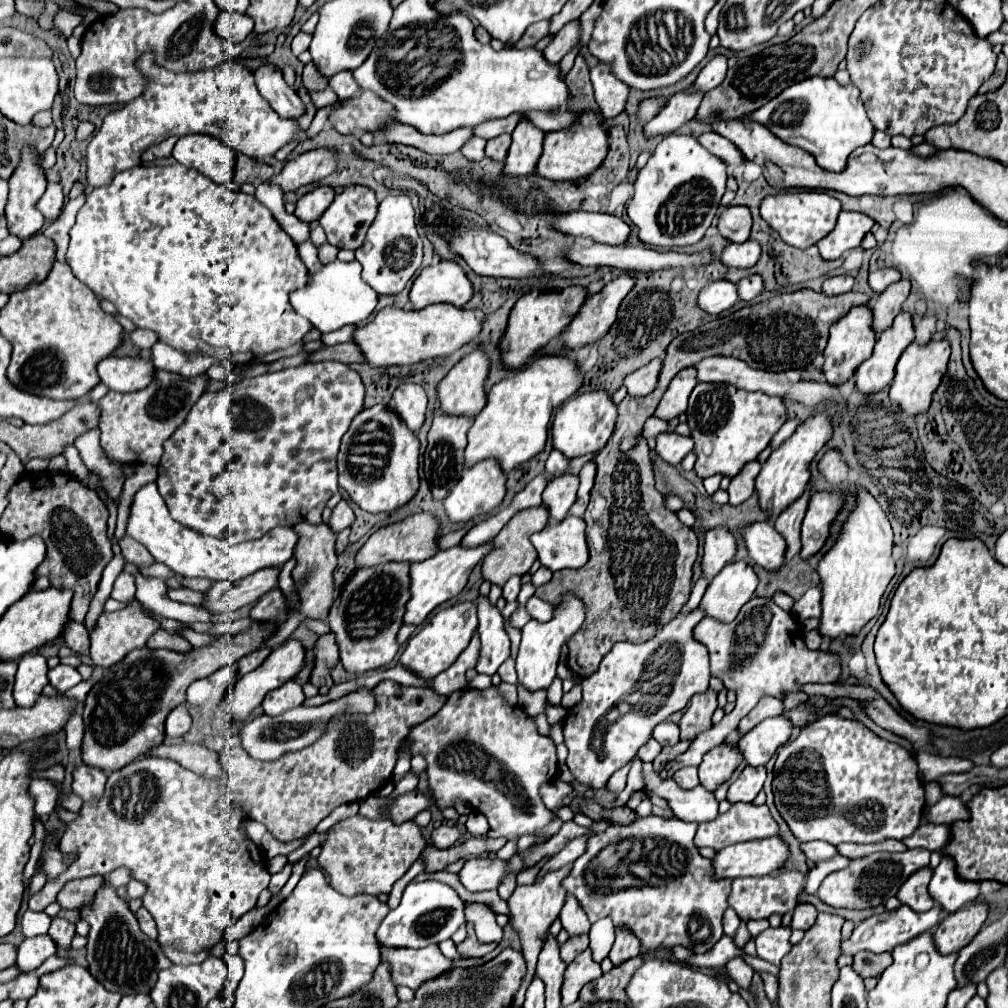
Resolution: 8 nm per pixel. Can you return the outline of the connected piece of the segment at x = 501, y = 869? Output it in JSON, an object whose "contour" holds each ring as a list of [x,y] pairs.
{"contour":[[[517,852],[509,862],[498,858],[480,857],[467,860],[463,870],[459,872],[459,876],[461,876],[463,886],[469,892],[481,892],[481,890],[497,890],[503,878],[507,878],[509,874],[525,872],[525,870],[529,870],[529,868],[523,866],[523,858]]]}

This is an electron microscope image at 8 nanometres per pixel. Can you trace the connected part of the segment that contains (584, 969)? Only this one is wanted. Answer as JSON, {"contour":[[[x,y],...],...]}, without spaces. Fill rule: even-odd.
{"contour":[[[587,948],[585,952],[581,952],[567,968],[565,972],[565,982],[563,982],[563,988],[561,988],[561,996],[563,996],[563,1006],[569,1006],[577,1000],[579,996],[579,990],[599,978],[603,972],[601,972],[601,964],[593,960],[593,954],[591,954],[591,948]]]}

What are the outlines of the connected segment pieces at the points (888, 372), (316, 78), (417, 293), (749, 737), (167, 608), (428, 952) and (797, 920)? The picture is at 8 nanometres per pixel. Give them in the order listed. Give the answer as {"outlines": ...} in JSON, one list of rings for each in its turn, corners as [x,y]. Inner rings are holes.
{"outlines":[[[[901,312],[893,326],[887,328],[875,344],[873,356],[869,360],[865,360],[863,364],[859,364],[859,368],[855,370],[855,384],[857,390],[863,396],[871,396],[877,394],[881,390],[885,390],[895,374],[895,364],[901,356],[901,352],[913,342],[913,324],[911,324],[911,314]]],[[[311,61],[305,64],[303,68],[303,82],[305,82],[307,90],[323,90],[327,86],[329,78],[319,76],[319,70],[317,70],[315,64]]],[[[441,260],[439,264],[421,270],[421,274],[415,278],[411,286],[409,302],[415,310],[421,310],[437,302],[463,306],[471,300],[471,294],[473,288],[463,268],[457,262]]],[[[783,714],[765,718],[759,722],[753,730],[749,730],[741,740],[739,748],[751,766],[765,766],[775,750],[783,746],[793,732],[791,720],[787,720]]],[[[125,564],[123,568],[125,572],[135,576],[135,586],[139,590],[139,586],[143,586],[143,594],[135,594],[137,600],[143,602],[145,608],[149,608],[151,612],[163,616],[163,618],[173,618],[173,620],[181,620],[181,622],[211,622],[215,614],[207,612],[207,608],[199,608],[199,606],[191,606],[191,604],[181,604],[175,602],[167,596],[167,584],[161,578],[147,578],[143,576],[135,564]]],[[[437,944],[427,948],[381,948],[383,962],[391,968],[393,984],[417,990],[423,982],[447,972],[451,960],[445,958]]],[[[799,902],[793,910],[793,920],[791,920],[791,928],[801,928],[807,930],[815,924],[817,918],[817,908],[809,902]]]]}

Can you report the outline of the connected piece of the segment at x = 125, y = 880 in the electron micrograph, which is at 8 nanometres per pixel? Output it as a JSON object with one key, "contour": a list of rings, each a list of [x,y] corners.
{"contour":[[[117,868],[117,870],[113,870],[111,874],[107,874],[105,878],[107,878],[115,888],[119,888],[119,886],[127,886],[127,884],[129,884],[131,872],[127,872],[127,870],[123,870],[123,868]]]}

